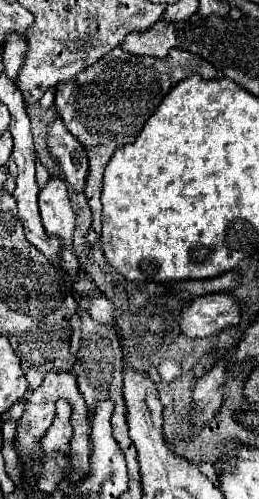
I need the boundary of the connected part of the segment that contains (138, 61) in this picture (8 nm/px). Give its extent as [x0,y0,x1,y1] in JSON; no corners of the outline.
[55,48,217,258]

